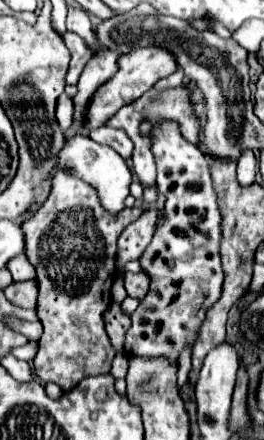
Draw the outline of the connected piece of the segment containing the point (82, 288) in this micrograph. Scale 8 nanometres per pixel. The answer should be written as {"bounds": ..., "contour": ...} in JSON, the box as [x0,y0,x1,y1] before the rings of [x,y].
{"bounds":[22,172,146,390],"contour":[[[58,172],[52,180],[52,192],[48,200],[40,206],[40,210],[22,224],[24,242],[26,242],[26,258],[36,270],[38,282],[38,318],[44,326],[44,334],[38,342],[38,354],[34,358],[34,374],[42,382],[56,382],[62,390],[70,390],[86,376],[108,374],[110,364],[116,356],[108,334],[104,330],[104,312],[110,306],[110,288],[116,276],[116,240],[124,232],[128,224],[138,220],[146,208],[134,206],[126,208],[120,218],[112,218],[104,208],[98,204],[96,192],[86,182],[72,178],[66,172]]]}

